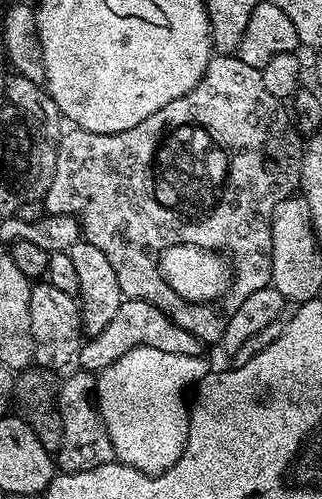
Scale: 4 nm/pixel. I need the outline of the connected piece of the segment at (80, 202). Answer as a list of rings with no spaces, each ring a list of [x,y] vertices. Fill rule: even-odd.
[[[237,54],[232,55],[214,55],[210,63],[206,67],[206,72],[200,77],[200,81],[191,91],[184,93],[184,97],[176,97],[176,101],[168,101],[168,105],[164,105],[164,109],[156,109],[156,113],[152,113],[152,117],[144,117],[144,121],[140,121],[140,125],[132,125],[132,129],[124,129],[123,131],[115,131],[113,133],[103,133],[101,131],[84,131],[81,129],[70,129],[70,132],[63,137],[62,140],[57,140],[56,143],[56,173],[52,173],[52,185],[48,185],[44,196],[44,207],[47,212],[55,215],[73,215],[80,220],[80,235],[83,240],[92,245],[96,245],[96,249],[100,249],[100,253],[104,253],[108,257],[108,262],[111,263],[112,269],[116,273],[116,281],[120,281],[120,289],[123,296],[127,299],[135,299],[136,301],[148,301],[148,305],[156,305],[156,309],[160,309],[160,313],[167,315],[172,321],[176,321],[176,325],[180,325],[180,329],[188,329],[188,333],[192,333],[192,337],[196,337],[203,345],[221,344],[224,337],[224,329],[228,329],[228,321],[232,321],[232,313],[236,313],[236,309],[240,309],[240,304],[250,296],[251,293],[256,293],[256,289],[264,289],[271,286],[272,283],[272,221],[274,220],[274,212],[281,207],[282,202],[291,198],[299,190],[302,182],[302,152],[304,150],[304,139],[300,134],[295,120],[292,118],[291,112],[286,112],[287,104],[283,100],[272,97],[272,93],[268,93],[268,88],[264,86],[264,77],[259,68],[252,65],[244,65],[244,61],[238,59]],[[182,244],[190,244],[192,246],[206,247],[210,251],[225,253],[228,256],[228,262],[232,268],[236,278],[231,282],[230,286],[223,292],[221,298],[213,305],[209,302],[187,302],[182,299],[175,289],[172,289],[168,281],[162,276],[162,271],[159,267],[159,259],[162,252],[169,249],[170,246],[180,246]]]

